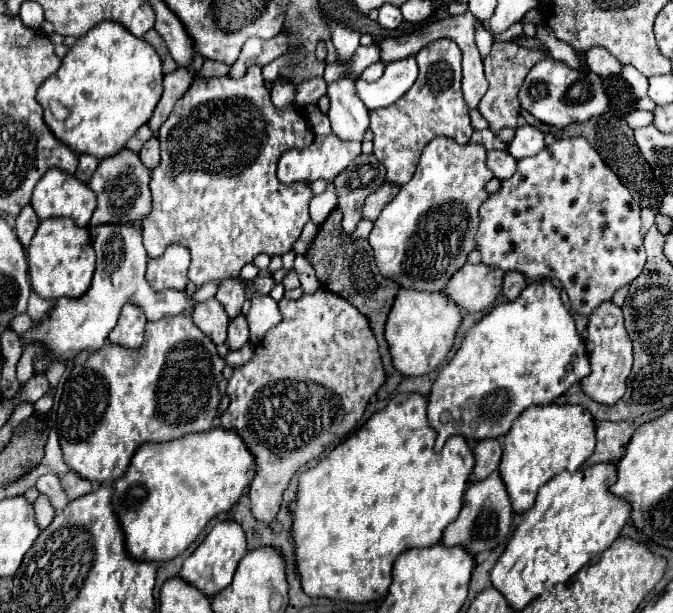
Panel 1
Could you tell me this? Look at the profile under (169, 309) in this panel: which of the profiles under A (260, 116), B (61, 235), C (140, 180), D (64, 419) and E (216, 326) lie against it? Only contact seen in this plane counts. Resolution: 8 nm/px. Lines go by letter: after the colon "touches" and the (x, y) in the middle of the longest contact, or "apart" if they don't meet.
A: touches (142, 241)
B: touches (92, 276)
C: touches (117, 223)
D: touches (168, 315)
E: touches (204, 301)

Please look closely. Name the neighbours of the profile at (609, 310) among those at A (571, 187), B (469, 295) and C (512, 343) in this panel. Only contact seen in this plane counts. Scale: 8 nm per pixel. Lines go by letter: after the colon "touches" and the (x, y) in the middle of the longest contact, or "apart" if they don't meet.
A: touches (598, 306)
B: apart
C: touches (588, 359)

